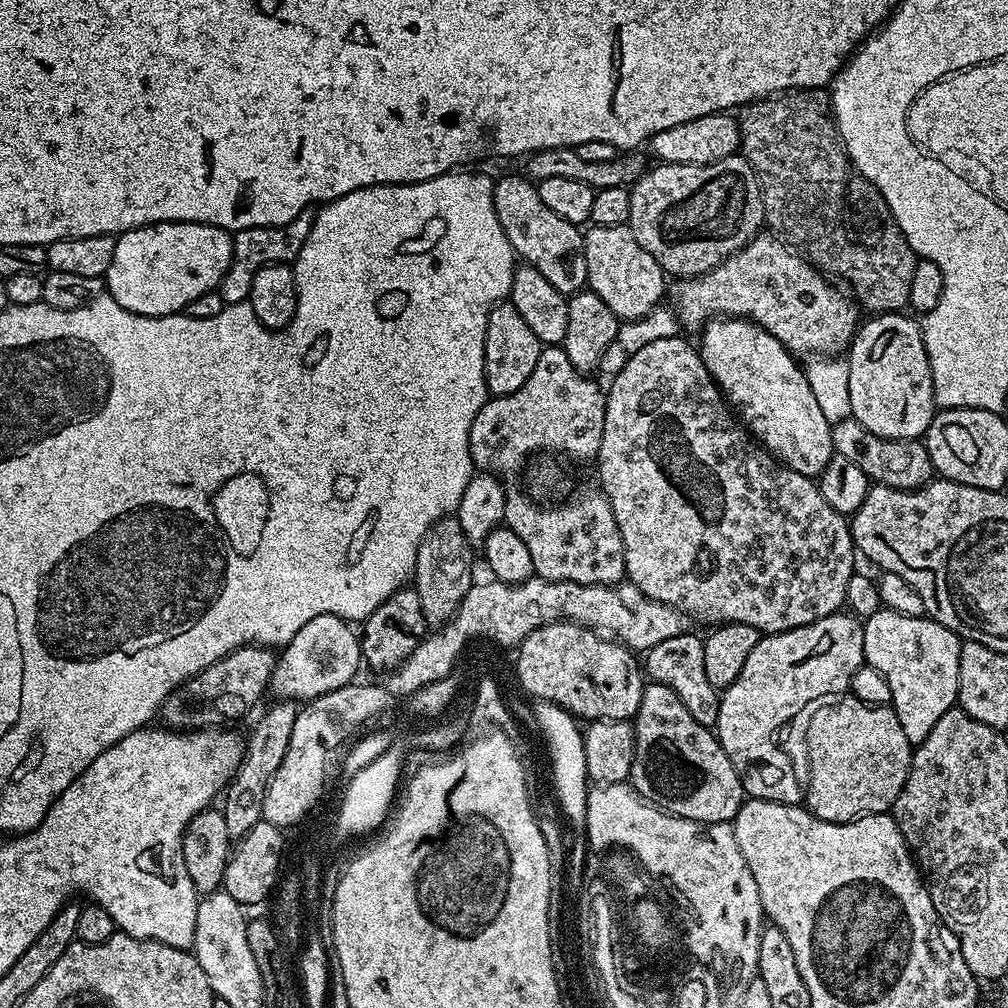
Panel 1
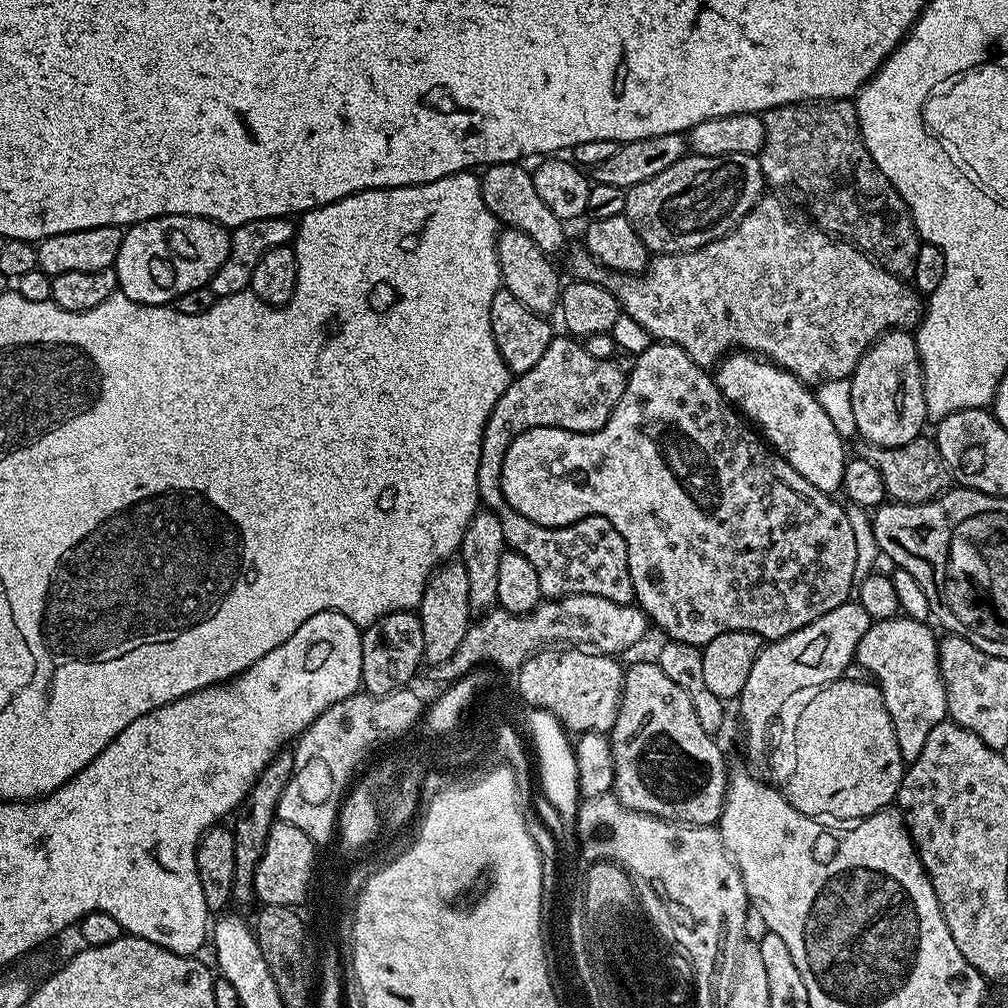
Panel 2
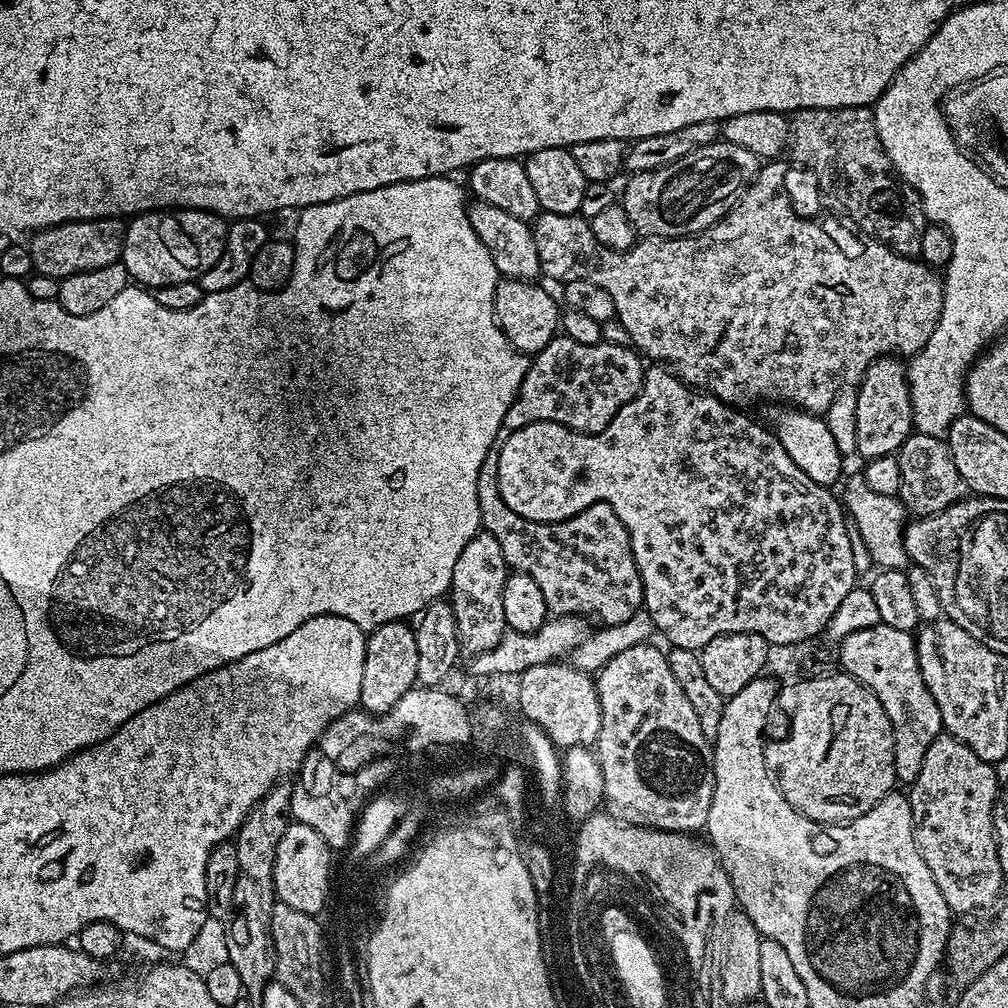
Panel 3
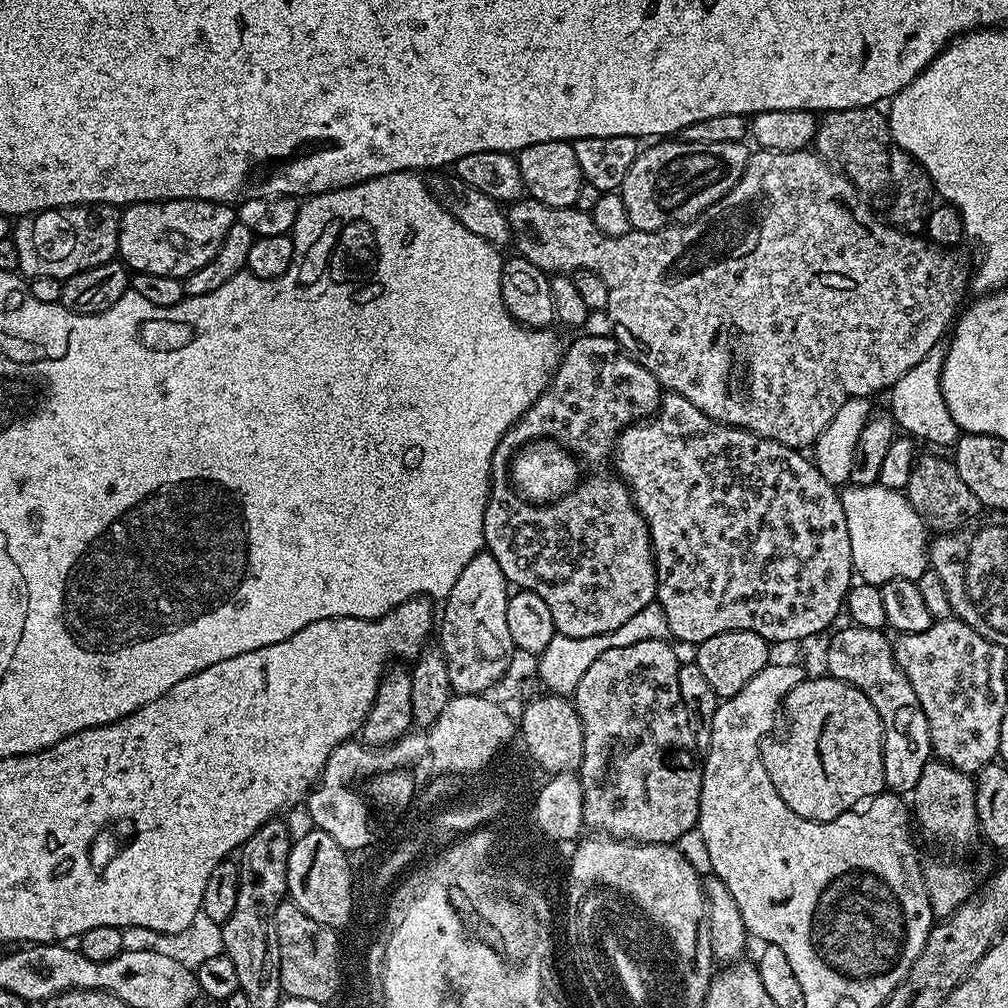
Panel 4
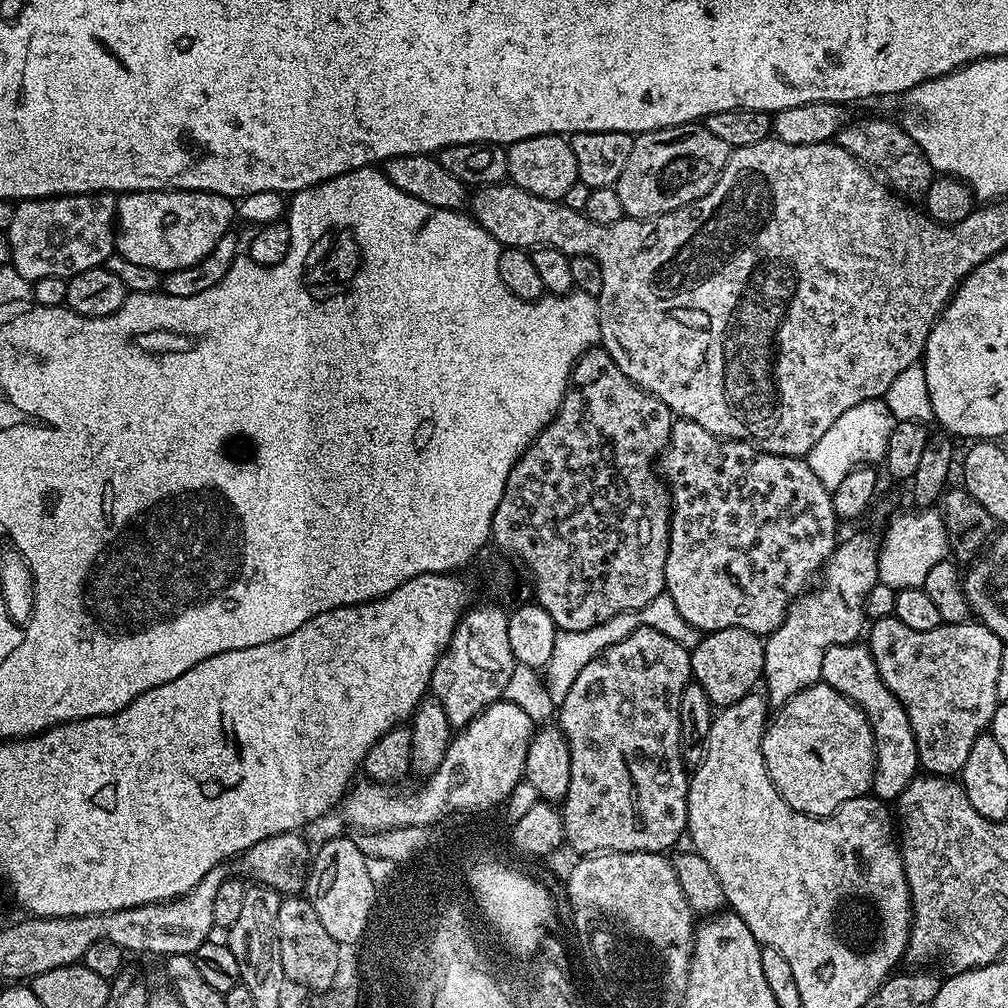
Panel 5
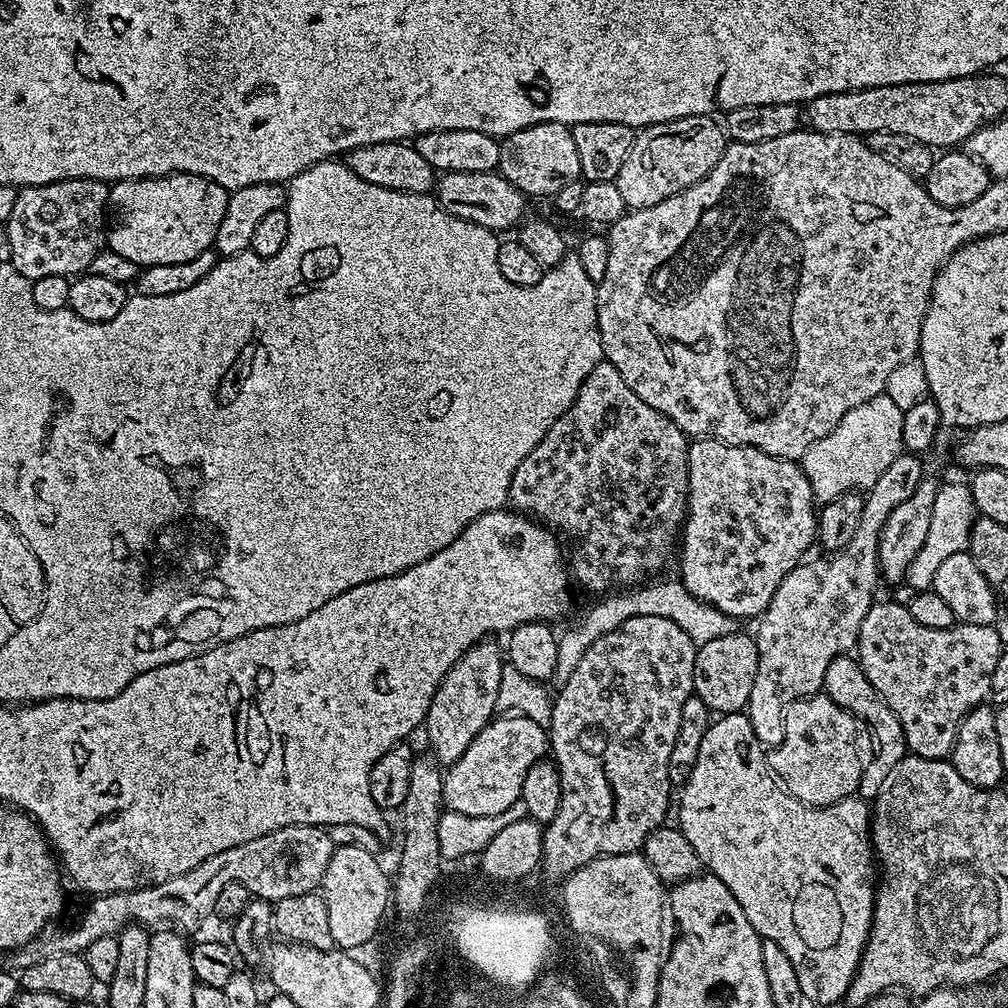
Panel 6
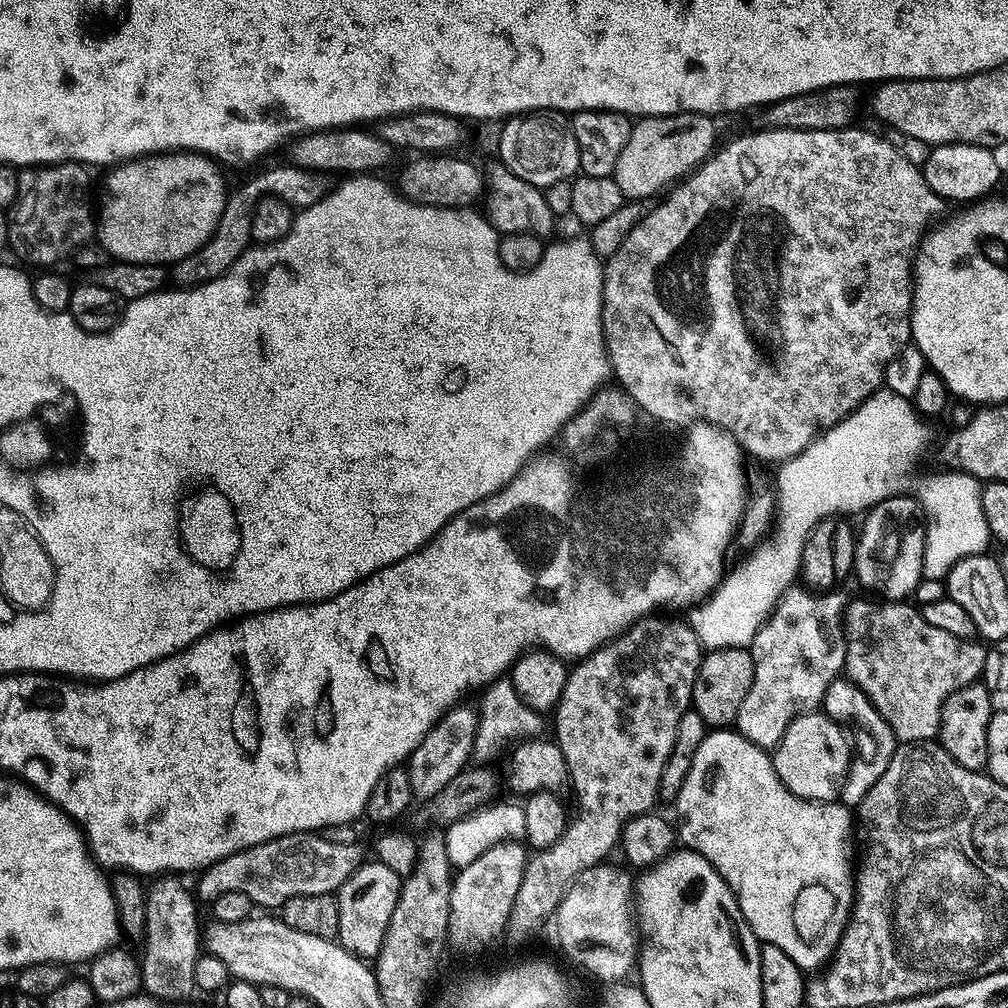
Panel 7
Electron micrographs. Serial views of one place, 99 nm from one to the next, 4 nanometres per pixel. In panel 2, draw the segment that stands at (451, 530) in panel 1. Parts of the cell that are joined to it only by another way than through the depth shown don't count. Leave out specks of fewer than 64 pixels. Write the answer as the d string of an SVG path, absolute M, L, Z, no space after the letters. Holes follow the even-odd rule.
M453 558L440 565L426 582L426 590L422 594L422 602L418 609L421 620L424 660L435 666L454 658L454 650L462 646L462 638L466 638L468 626L474 613L467 596L470 589L467 568L459 559Z

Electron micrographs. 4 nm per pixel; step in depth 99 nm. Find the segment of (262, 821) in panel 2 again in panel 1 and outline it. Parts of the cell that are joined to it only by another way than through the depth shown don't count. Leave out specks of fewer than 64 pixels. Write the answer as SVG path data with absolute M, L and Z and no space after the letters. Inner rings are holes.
M283 698L275 701L256 720L256 725L252 728L252 733L246 736L244 746L244 757L236 774L228 781L226 791L223 793L222 811L226 818L226 830L230 830L233 841L239 842L244 835L259 820L264 819L262 814L262 802L264 801L264 791L268 788L270 778L282 766L282 758L286 758L286 750L290 747L290 730L294 730L294 718L298 711L298 704L295 700Z

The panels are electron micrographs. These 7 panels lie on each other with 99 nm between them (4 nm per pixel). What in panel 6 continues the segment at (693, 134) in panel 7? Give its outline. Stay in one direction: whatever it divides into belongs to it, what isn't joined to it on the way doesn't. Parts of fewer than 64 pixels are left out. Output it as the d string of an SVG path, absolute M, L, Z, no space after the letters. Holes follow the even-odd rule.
M711 115L687 116L661 124L650 124L637 131L634 146L630 146L630 154L626 154L626 162L622 162L622 170L618 170L614 181L622 194L625 209L658 206L658 202L666 202L666 198L694 186L699 180L706 178L706 174L714 170L714 166L718 166L718 158L722 158L726 147L726 133L712 119Z

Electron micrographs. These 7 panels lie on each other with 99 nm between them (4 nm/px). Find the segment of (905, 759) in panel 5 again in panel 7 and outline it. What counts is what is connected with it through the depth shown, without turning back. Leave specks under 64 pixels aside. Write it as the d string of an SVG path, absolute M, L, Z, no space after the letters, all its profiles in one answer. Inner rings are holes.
M838 678L830 682L824 695L822 711L831 720L841 726L847 726L854 733L854 759L848 765L848 777L844 779L839 799L849 806L858 805L862 798L866 798L866 794L870 794L870 786L874 786L874 782L878 782L878 778L886 774L890 758L894 758L898 747L896 735L894 730L890 730L886 718L878 714L874 702L870 702L868 695L853 680L847 678Z

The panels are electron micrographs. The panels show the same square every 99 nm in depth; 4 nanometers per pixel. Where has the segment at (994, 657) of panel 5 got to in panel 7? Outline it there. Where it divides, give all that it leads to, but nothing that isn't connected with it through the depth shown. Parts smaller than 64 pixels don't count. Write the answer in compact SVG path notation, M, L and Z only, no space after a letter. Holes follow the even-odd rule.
M858 600L847 605L844 634L848 645L843 671L874 702L897 741L935 741L940 734L944 703L954 692L983 677L988 648L983 643L975 644L975 639L963 640L930 626L923 611L911 603L879 603Z

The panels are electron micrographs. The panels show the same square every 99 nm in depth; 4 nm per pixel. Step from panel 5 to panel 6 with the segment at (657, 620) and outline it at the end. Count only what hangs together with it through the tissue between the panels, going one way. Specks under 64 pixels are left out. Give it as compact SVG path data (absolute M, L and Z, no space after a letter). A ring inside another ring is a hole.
M679 582L651 584L624 590L619 594L608 594L597 599L600 601L589 610L582 620L566 629L564 633L562 631L559 633L558 666L554 677L557 685L566 683L570 674L574 674L574 670L578 670L578 662L582 662L582 654L587 648L594 646L594 642L598 642L598 638L602 638L602 634L610 634L610 630L622 626L622 622L626 622L626 618L638 618L642 614L670 618L670 622L678 622L678 626L682 626L682 630L686 630L686 634L690 634L690 638L697 646L706 642L714 642L714 638L722 638L726 634L737 631L737 621L722 614L722 610L691 596L684 589L683 584Z

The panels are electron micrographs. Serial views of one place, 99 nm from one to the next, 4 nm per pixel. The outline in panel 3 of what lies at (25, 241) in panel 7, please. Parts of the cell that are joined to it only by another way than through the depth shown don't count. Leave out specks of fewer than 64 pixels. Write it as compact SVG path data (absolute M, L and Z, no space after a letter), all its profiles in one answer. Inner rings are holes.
M101 218L98 220L67 220L65 224L55 224L52 228L39 229L31 237L32 267L36 272L47 276L63 278L86 270L98 270L102 266L117 263L124 254L125 221L120 218Z

